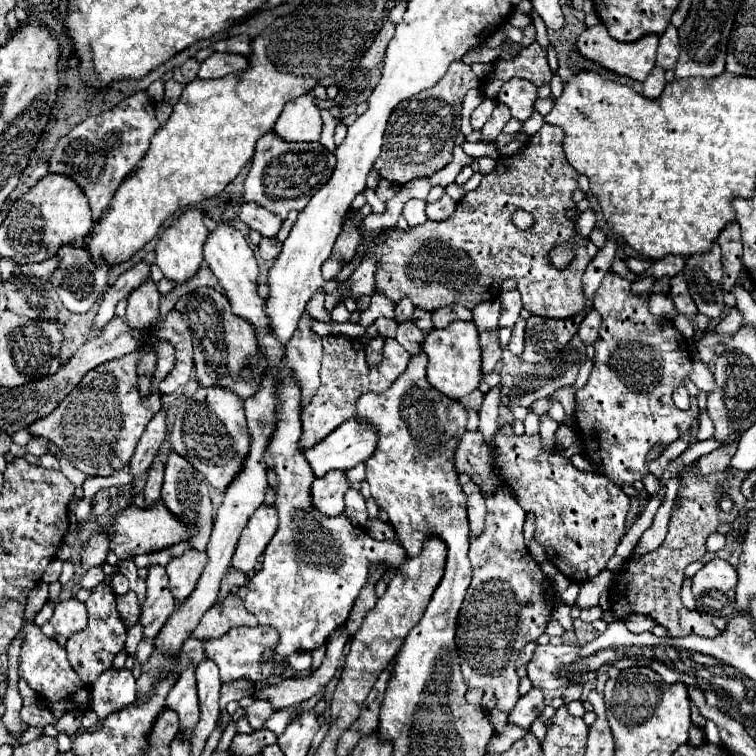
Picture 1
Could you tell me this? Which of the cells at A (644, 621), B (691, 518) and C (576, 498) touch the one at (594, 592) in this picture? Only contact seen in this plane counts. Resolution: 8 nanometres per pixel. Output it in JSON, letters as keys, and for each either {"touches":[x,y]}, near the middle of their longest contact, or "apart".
{"A":"apart","B":{"touches":[612,582]},"C":{"touches":[594,576]}}

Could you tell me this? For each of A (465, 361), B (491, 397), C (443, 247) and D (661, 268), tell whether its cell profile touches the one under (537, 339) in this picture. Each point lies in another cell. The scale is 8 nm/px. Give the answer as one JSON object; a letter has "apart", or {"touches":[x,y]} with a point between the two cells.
{"A":"apart","B":"apart","C":{"touches":[560,318]},"D":"apart"}

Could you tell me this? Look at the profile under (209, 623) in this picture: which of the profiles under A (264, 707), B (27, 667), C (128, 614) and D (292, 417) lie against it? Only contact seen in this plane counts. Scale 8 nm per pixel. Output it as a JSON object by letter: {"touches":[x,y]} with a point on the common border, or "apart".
{"A":"apart","B":"apart","C":"apart","D":{"touches":[251,612]}}

